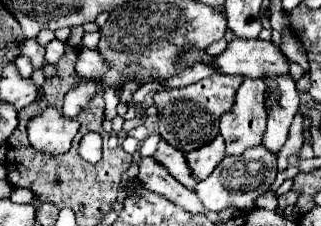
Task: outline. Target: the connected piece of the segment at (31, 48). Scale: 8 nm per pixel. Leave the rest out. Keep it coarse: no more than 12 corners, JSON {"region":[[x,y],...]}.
{"region":[[36,38],[26,40],[22,54],[34,68],[44,64],[44,46]]}

